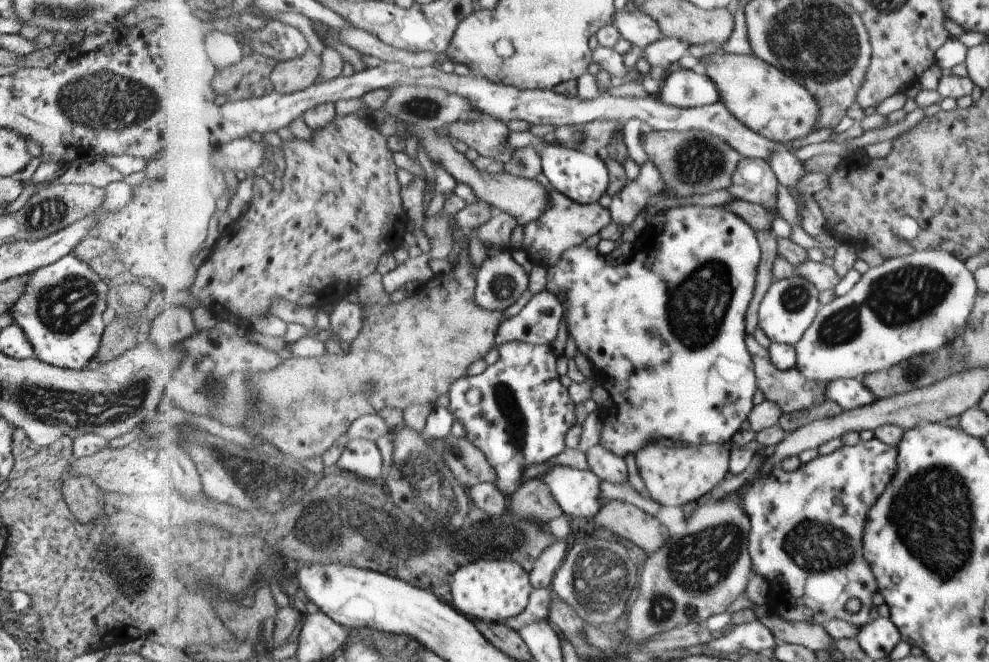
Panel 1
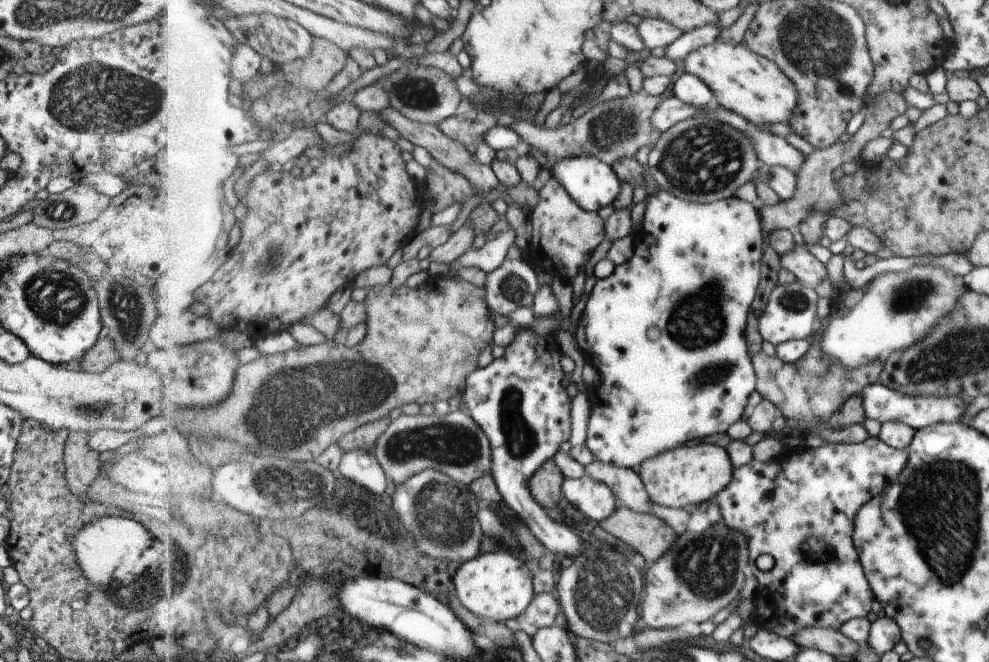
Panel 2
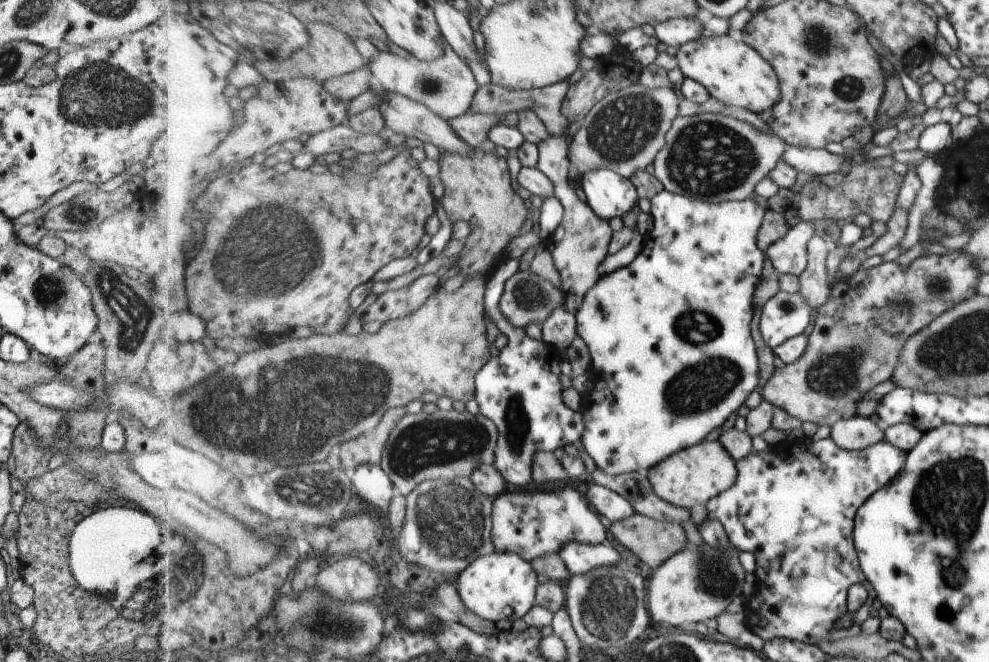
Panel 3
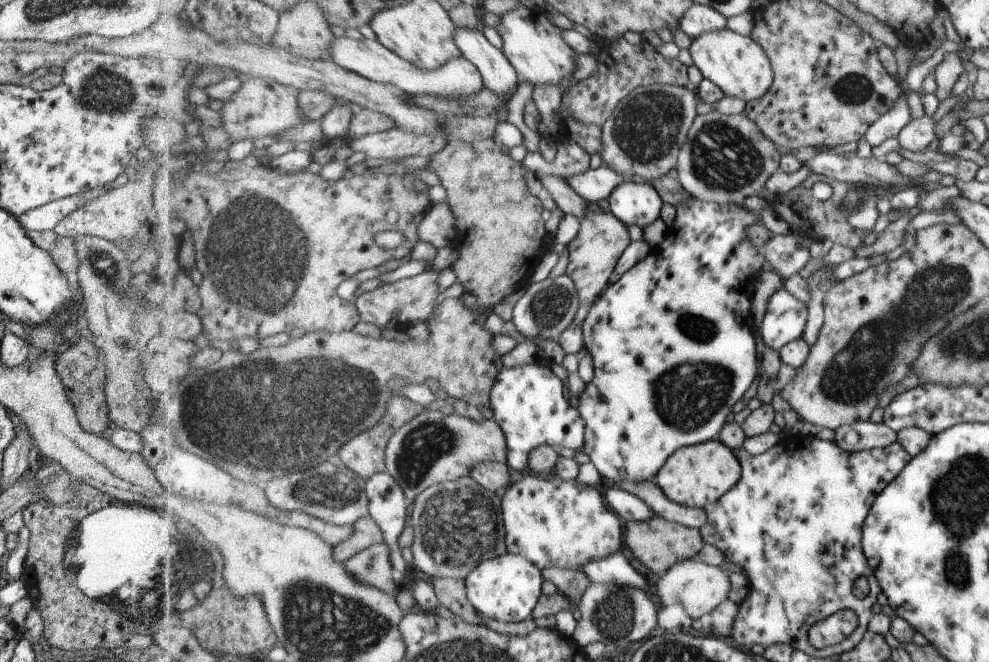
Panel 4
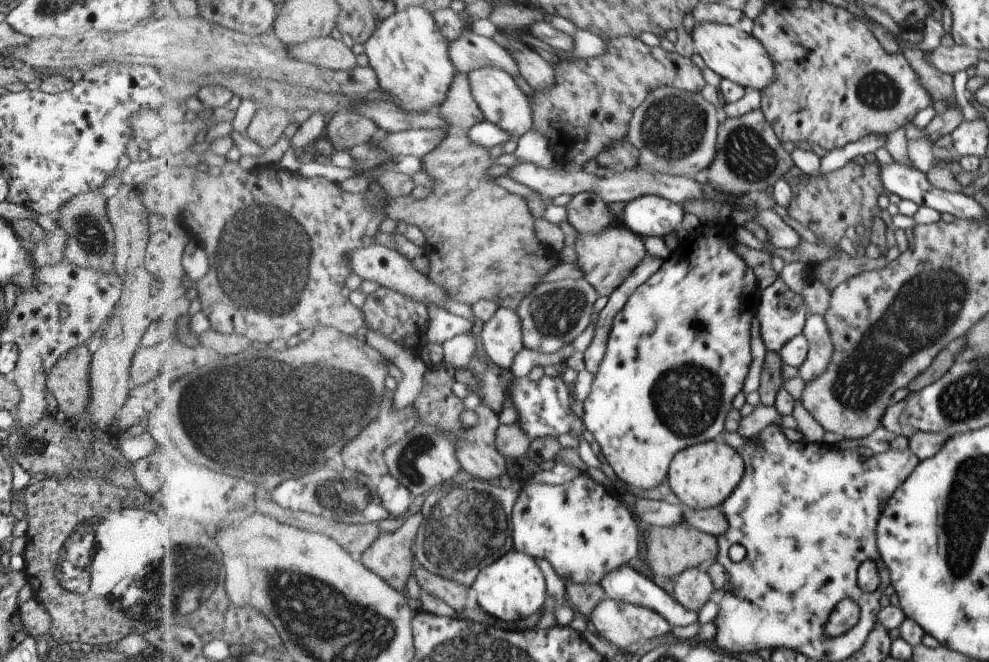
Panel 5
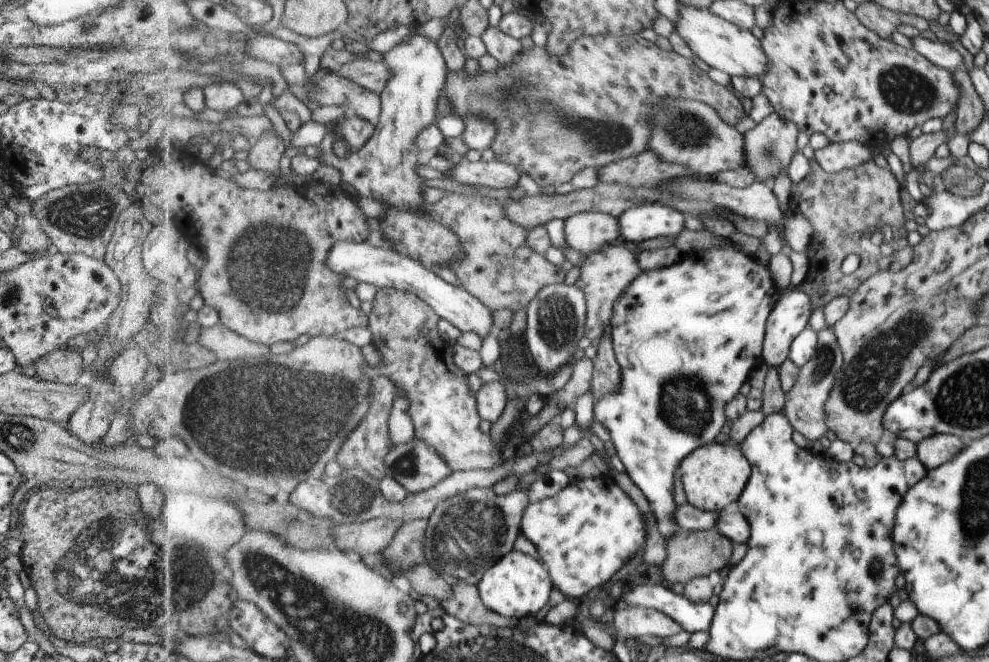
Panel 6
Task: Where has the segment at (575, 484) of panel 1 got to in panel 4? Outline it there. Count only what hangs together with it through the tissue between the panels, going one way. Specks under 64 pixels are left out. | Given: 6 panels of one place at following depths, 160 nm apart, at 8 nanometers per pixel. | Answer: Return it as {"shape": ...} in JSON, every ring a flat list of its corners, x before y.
{"shape":[[615,485,605,488,608,506,614,509,625,522,649,521,658,516,657,512,641,496,626,489,618,490]]}

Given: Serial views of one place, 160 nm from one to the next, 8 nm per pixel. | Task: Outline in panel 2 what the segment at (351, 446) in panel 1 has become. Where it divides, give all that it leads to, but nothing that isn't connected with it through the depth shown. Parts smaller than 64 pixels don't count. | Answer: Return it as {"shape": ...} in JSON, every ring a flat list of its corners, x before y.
{"shape":[[362,449,346,453,342,457,339,471,342,480,360,485,360,490,372,490,380,497,386,496,388,475,377,452]]}

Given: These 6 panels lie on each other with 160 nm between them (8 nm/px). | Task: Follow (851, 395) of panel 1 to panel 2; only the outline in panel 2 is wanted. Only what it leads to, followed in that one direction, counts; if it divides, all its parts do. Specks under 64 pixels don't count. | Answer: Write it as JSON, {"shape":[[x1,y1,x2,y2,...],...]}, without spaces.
{"shape":[[880,382,864,387,856,396,859,397,860,395,863,396,863,407,867,418,874,418,874,420,878,420,881,423,888,421,901,422,911,426,916,431,927,426,938,425,941,422,958,422,964,416,970,401,958,395,915,397,904,394,902,391,891,389,880,384]]}

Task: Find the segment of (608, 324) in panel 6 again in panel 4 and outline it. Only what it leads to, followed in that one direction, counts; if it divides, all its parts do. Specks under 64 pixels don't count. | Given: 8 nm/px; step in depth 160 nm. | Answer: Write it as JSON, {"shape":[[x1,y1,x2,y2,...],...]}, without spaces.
{"shape":[[595,205,589,208,588,216,581,222,580,234,568,248,570,250,568,274,576,279,583,300,582,311,585,315,610,284,618,262,623,259,624,253,633,245,634,240,630,226,622,222,613,212,604,212]]}

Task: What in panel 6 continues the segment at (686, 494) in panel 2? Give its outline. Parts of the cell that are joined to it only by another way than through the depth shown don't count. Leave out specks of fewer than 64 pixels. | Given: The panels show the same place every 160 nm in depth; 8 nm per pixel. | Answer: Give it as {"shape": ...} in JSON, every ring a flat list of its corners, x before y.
{"shape":[[713,443,684,458,680,473,689,503,704,511,718,512,734,508,740,501,752,478,753,468,741,448]]}

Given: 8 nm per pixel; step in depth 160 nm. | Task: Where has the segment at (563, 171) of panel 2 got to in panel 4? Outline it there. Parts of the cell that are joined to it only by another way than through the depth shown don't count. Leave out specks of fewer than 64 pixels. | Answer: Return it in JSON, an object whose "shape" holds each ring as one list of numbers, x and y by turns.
{"shape":[[639,179,620,185,610,199,612,212,622,222,644,228,663,218,667,203,652,183]]}

